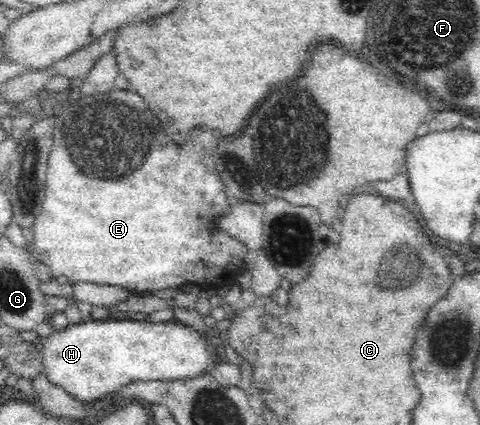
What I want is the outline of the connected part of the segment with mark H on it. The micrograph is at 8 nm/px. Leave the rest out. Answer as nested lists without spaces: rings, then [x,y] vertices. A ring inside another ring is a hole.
[[[115,319],[112,321],[82,321],[81,323],[69,325],[66,329],[59,332],[52,331],[48,338],[42,338],[42,345],[38,348],[38,353],[41,356],[41,363],[43,366],[43,371],[46,373],[47,379],[54,384],[54,386],[59,386],[71,396],[76,402],[91,403],[99,398],[102,398],[105,394],[109,392],[118,390],[118,388],[123,388],[126,384],[131,382],[138,382],[139,380],[176,380],[181,378],[192,378],[195,376],[200,376],[207,373],[210,364],[210,351],[206,347],[206,339],[204,336],[200,335],[194,328],[183,324],[178,320],[171,320],[168,322],[151,322],[149,320],[140,321],[132,319]]]

